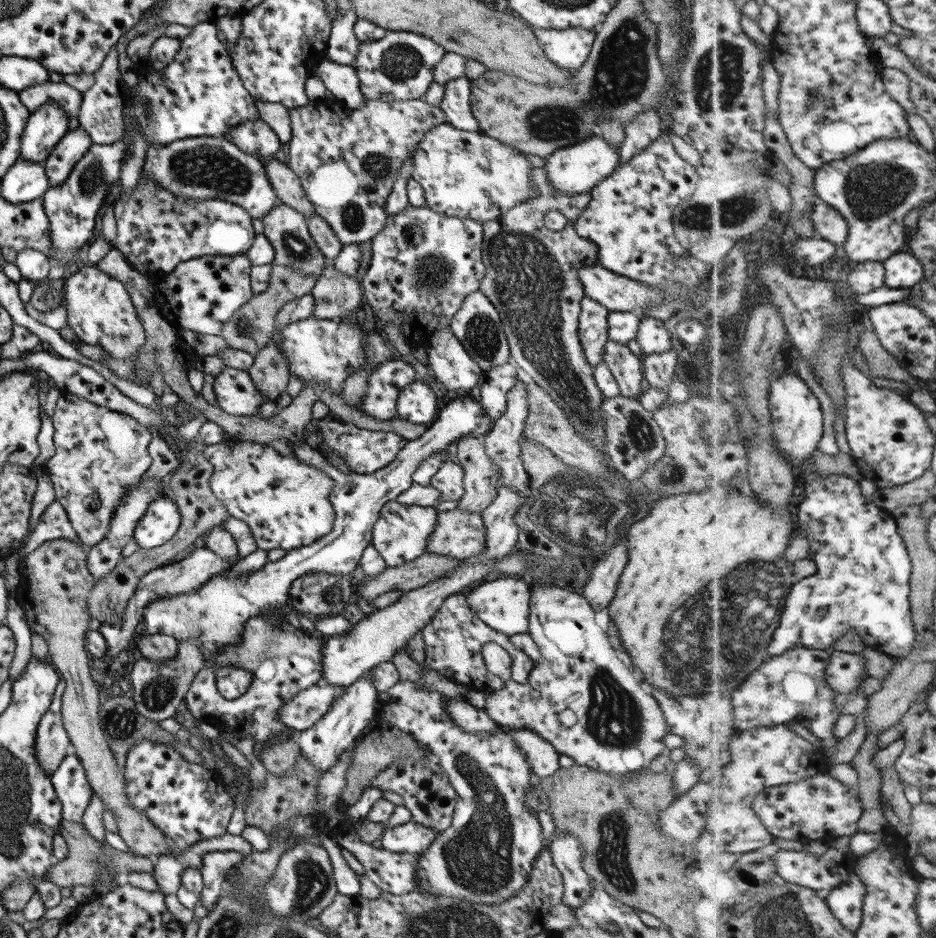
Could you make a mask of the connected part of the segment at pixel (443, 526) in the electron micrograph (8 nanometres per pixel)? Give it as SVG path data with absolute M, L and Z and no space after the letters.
M455 507L437 512L436 519L425 553L465 560L485 550L486 528L480 513Z

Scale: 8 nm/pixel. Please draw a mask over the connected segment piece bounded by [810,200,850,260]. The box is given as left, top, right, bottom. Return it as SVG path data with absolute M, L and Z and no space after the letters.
M819 200L810 218L817 236L834 242L838 246L837 260L848 256L844 250L844 244L850 236L850 224L846 217L830 204Z

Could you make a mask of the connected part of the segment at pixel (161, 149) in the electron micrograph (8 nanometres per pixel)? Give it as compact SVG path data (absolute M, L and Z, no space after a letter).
M197 136L164 145L151 143L146 147L141 172L176 197L224 200L244 208L252 219L263 218L278 202L269 184L263 160L241 152L222 137Z

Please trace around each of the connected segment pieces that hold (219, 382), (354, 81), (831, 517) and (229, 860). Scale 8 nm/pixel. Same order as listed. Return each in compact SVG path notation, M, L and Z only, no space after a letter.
M225 367L221 372L213 376L214 381L211 384L211 390L215 394L218 407L223 410L223 412L235 416L255 415L261 403L271 401L276 404L276 399L268 400L268 398L265 398L258 392L246 372L247 371Z
M329 59L318 60L314 70L334 100L350 109L363 106L366 99L359 91L359 81L351 65L340 65Z
M831 474L821 477L806 475L805 499L798 506L798 519L802 531L808 534L811 543L810 558L818 566L817 573L801 579L792 586L787 597L782 619L768 644L768 654L781 656L795 645L825 650L835 644L843 632L854 628L866 646L898 657L906 657L914 648L916 628L912 619L910 603L913 565L910 553L898 531L894 514L879 508L871 497L862 492L862 483L847 475Z
M207 851L200 855L200 875L202 876L202 889L197 894L198 900L210 910L215 905L217 897L220 895L224 874L236 865L243 854L227 851Z

